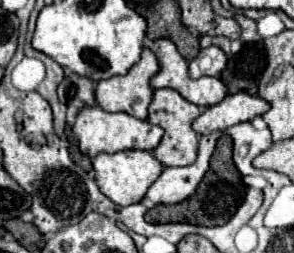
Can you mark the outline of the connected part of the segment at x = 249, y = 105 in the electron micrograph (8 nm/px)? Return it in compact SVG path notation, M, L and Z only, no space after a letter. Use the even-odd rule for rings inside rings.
M240 91L234 95L226 95L220 103L202 109L200 117L192 123L192 129L200 135L212 131L224 131L226 127L250 121L252 117L262 115L268 109L270 105L264 99Z

